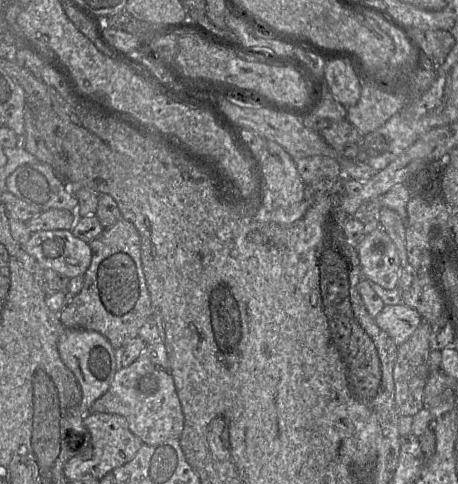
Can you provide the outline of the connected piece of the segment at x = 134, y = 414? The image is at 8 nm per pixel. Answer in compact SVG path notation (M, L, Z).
M160 340L148 343L131 365L117 369L107 392L92 404L89 412L123 416L131 432L147 445L179 438L184 428L184 415L164 344Z

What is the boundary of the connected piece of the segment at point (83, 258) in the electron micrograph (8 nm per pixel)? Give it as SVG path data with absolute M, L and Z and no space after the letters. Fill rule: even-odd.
M47 230L32 233L23 247L43 269L54 270L69 279L83 276L91 263L92 252L89 243L75 237L70 230Z

